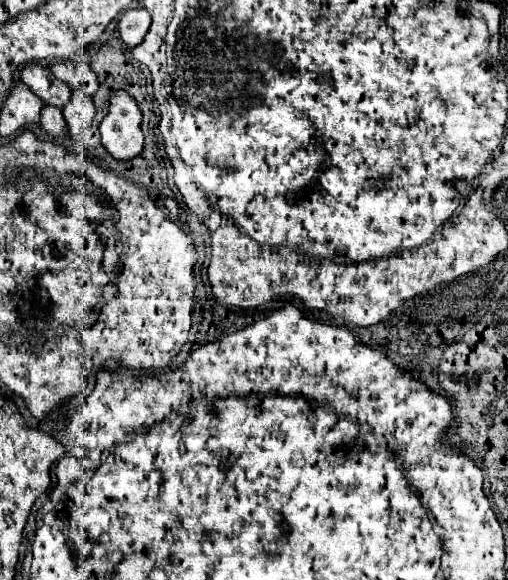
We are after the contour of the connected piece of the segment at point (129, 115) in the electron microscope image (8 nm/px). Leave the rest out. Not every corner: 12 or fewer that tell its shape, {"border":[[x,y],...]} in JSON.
{"border":[[124,90],[112,92],[100,124],[118,162],[144,150],[142,112]]}

